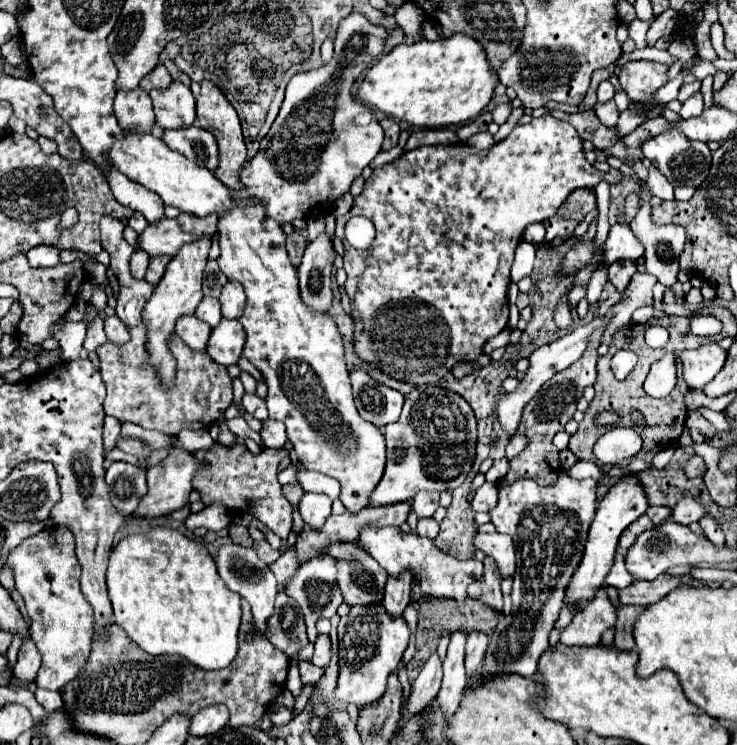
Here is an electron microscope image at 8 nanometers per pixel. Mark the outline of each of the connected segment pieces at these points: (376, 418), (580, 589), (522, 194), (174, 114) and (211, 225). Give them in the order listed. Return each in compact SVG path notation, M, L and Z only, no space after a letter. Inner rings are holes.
M355 368L351 372L355 406L367 422L383 428L395 420L399 420L401 406L405 396L377 380L373 380L365 370Z
M625 472L611 488L609 492L605 494L605 498L599 502L599 508L595 512L595 518L591 522L591 528L589 528L589 538L587 538L587 544L585 544L585 552L583 552L583 560L579 564L579 568L575 570L569 586L567 586L567 596L573 604L577 606L587 606L593 596L597 594L597 590L605 584L605 576L607 572L611 570L613 566L613 560L615 560L615 552L617 552L617 542L619 542L619 536L621 532L631 524L635 522L639 516L643 516L649 508L649 502L647 502L647 494L645 494L645 488L643 484L639 482L637 478L637 472Z
M549 114L541 116L541 118L533 118L529 124L525 126L515 126L513 132L503 140L503 142L497 142L493 144L489 150L477 150L469 144L449 144L449 146L421 146L421 148L415 148L415 150L409 150L409 152L403 152L403 156L399 156L397 160L393 162L387 162L385 166L379 166L373 170L373 174L367 178L365 182L365 188L363 192L355 198L355 204L353 208L345 214L345 216L339 216L337 218L337 230L335 230L335 236L343 240L345 244L345 272L347 272L347 282L345 282L345 292L347 296L351 298L351 304L353 308L357 306L359 310L359 318L355 326L355 352L359 358L363 358L365 362L371 362L375 364L377 368L381 368L385 374L397 378L397 380L403 380L403 382L409 382L409 384L415 384L415 386L427 386L427 384L435 384L439 382L447 372L451 372L453 364L459 362L459 360L475 360L477 356L481 356L481 346L497 336L505 326L507 326L507 320L509 320L509 310L507 310L507 286L511 282L509 278L509 272L511 272L511 264L513 264L513 254L515 254L515 248L517 244L521 242L521 236L523 236L523 230L527 228L527 224L531 222L541 222L541 220L547 220L551 218L557 208L567 200L567 196L577 190L577 188L595 188L601 180L605 180L607 184L619 184L623 180L623 174L621 170L615 170L611 168L607 174L605 172L599 172L595 170L583 156L583 146L581 146L581 138L577 136L577 130L571 130L571 124L563 122L563 120L557 120ZM351 216L365 216L369 218L373 224L375 224L375 230L377 230L377 236L371 244L371 248L367 250L355 250L343 236L343 228L345 224L349 222ZM393 312L393 318L397 320L397 316L405 314L401 318L401 326L399 330L395 330L397 326L395 324L389 324L387 328L381 326L381 318L389 316Z
M173 80L169 88L151 90L149 96L161 128L181 128L195 122L195 98L189 86Z
M179 214L177 218L163 216L155 226L147 226L139 234L139 250L147 252L149 256L175 256L179 248L187 242L195 242L203 234L217 232L219 214L209 214L207 218L195 218L195 214Z

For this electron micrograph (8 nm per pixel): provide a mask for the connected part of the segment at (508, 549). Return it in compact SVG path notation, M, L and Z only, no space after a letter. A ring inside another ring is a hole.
M477 532L473 536L473 546L497 560L497 566L499 566L503 578L507 578L515 572L515 546L513 546L511 538L507 538L505 534L499 534L499 532L481 534L481 532Z

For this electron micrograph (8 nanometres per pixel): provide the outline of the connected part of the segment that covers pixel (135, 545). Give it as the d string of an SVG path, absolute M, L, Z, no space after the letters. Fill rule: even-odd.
M153 528L145 534L127 536L111 550L107 588L115 612L115 622L145 652L153 656L175 654L201 670L221 670L233 662L239 648L241 596L231 592L219 578L215 560L199 542L189 540L171 528Z

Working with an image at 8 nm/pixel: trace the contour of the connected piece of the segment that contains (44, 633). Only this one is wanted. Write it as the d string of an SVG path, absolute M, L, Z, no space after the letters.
M63 526L47 528L15 548L5 564L15 572L15 588L23 596L27 614L31 616L29 634L43 654L35 684L39 688L61 692L61 688L75 680L87 664L95 632L91 604L83 598L79 588L81 566L75 556L75 538Z

